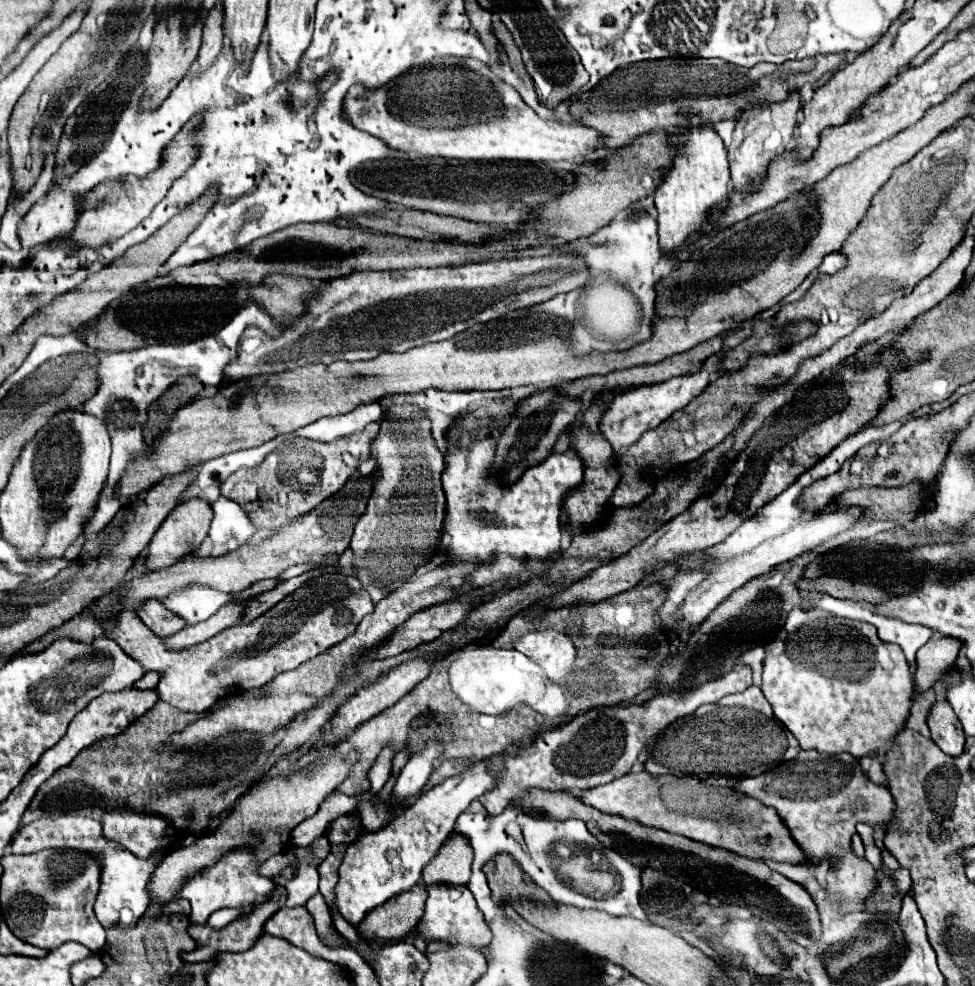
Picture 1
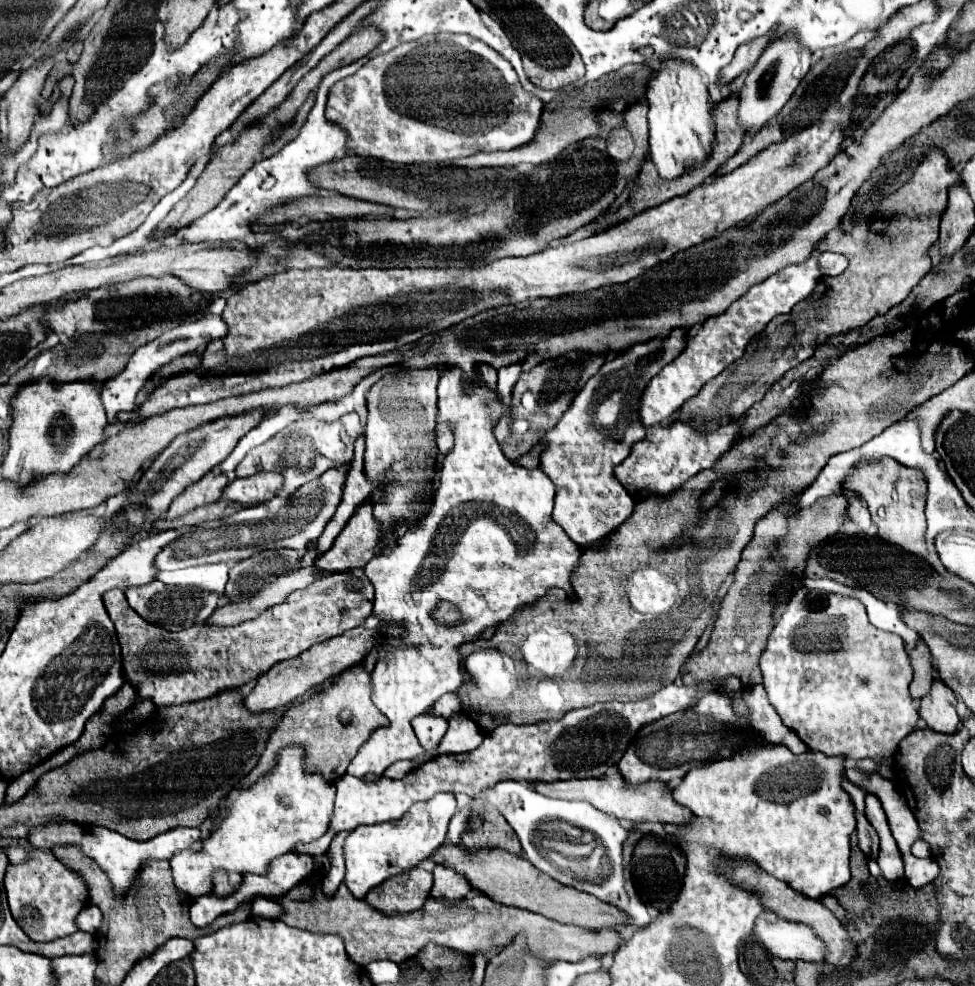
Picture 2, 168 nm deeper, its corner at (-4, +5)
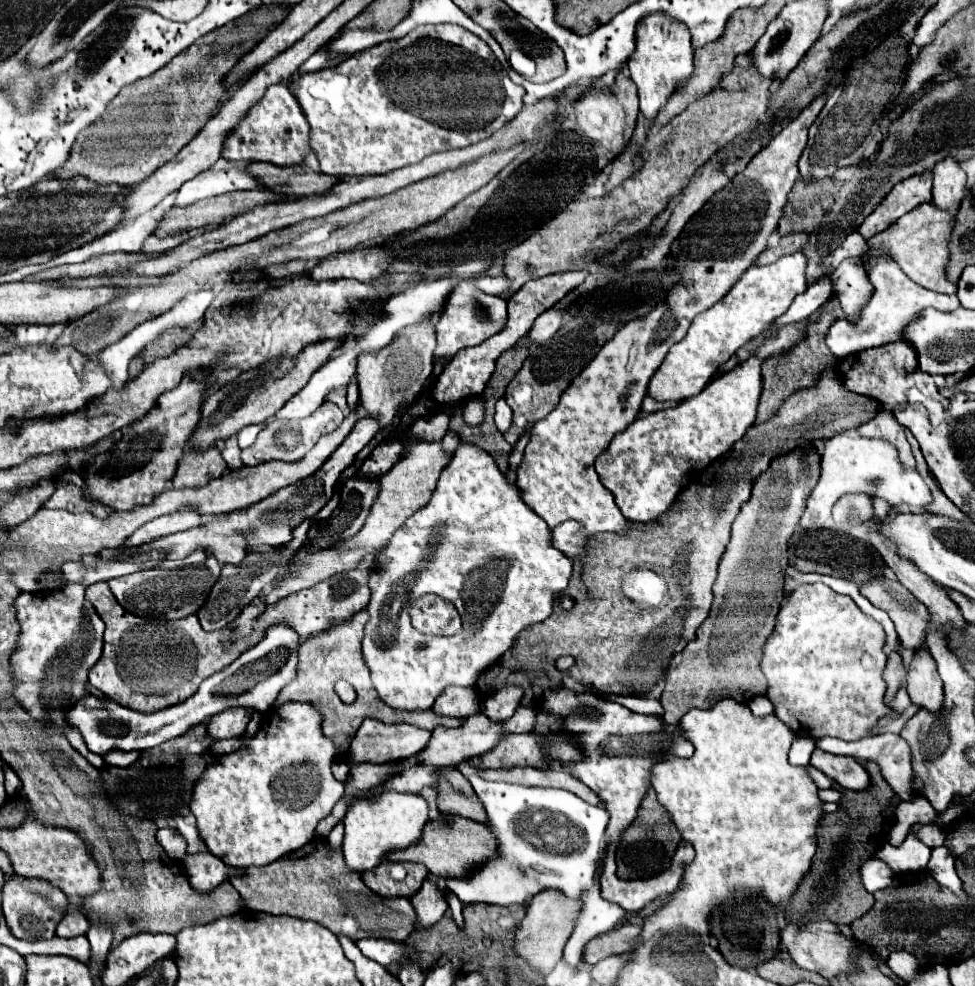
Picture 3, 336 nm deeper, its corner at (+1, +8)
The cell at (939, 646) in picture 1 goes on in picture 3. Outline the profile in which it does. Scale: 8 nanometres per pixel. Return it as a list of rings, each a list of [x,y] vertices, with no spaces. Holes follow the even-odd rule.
[[[892,651],[888,655],[888,667],[884,671],[884,681],[888,685],[888,691],[886,691],[886,697],[884,697],[886,703],[892,703],[896,691],[900,689],[900,683],[904,679],[904,675],[906,675],[906,667],[902,663],[902,657],[900,657],[898,651]]]

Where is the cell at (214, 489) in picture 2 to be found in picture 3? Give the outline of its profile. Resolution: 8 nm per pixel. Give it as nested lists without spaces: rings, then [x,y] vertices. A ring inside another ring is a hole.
[[[210,447],[204,453],[192,451],[182,455],[176,475],[172,479],[172,485],[174,489],[200,487],[212,479],[222,477],[224,473],[226,473],[226,461],[222,459],[218,447]]]

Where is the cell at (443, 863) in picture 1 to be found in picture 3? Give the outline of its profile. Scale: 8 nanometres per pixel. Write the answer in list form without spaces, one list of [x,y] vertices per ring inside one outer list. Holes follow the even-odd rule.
[[[426,879],[422,889],[410,899],[420,921],[420,929],[432,927],[446,911],[448,911],[448,901],[446,901],[446,891],[438,887],[436,881]]]

